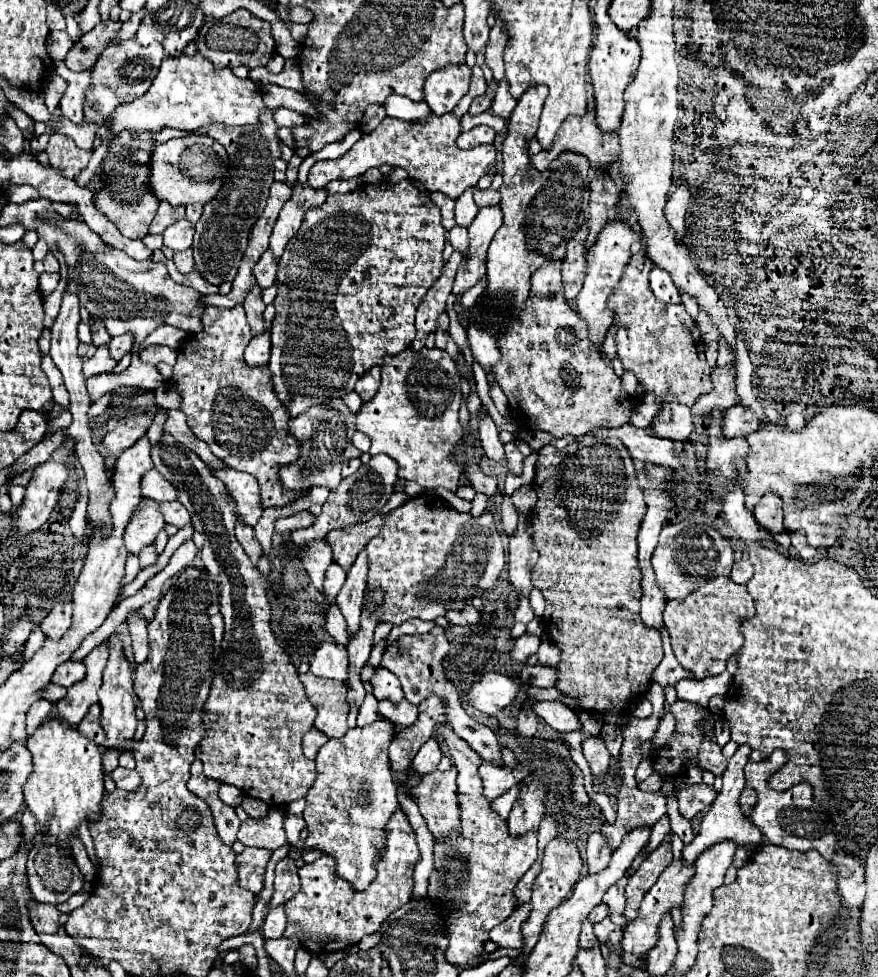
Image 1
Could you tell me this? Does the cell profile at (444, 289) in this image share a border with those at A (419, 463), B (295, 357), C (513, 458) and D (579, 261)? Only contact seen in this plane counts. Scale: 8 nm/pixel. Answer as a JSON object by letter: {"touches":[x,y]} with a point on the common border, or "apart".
{"A":{"touches":[415,349]},"B":{"touches":[421,301]},"C":"apart","D":"apart"}

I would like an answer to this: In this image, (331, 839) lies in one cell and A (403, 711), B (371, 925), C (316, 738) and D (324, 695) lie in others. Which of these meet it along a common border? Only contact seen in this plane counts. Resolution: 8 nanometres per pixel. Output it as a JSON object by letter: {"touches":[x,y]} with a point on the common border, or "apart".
{"A":{"touches":[391,721]},"B":{"touches":[376,864]},"C":{"touches":[320,748]},"D":{"touches":[339,737]}}

